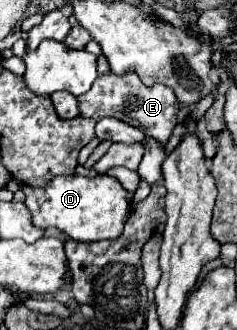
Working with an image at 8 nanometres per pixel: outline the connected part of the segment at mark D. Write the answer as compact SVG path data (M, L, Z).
M82 175L56 177L46 187L22 187L22 191L26 193L26 207L30 209L32 223L36 227L56 227L76 241L102 241L120 237L134 197L134 193L124 189L118 179L108 175L96 175L94 179Z

